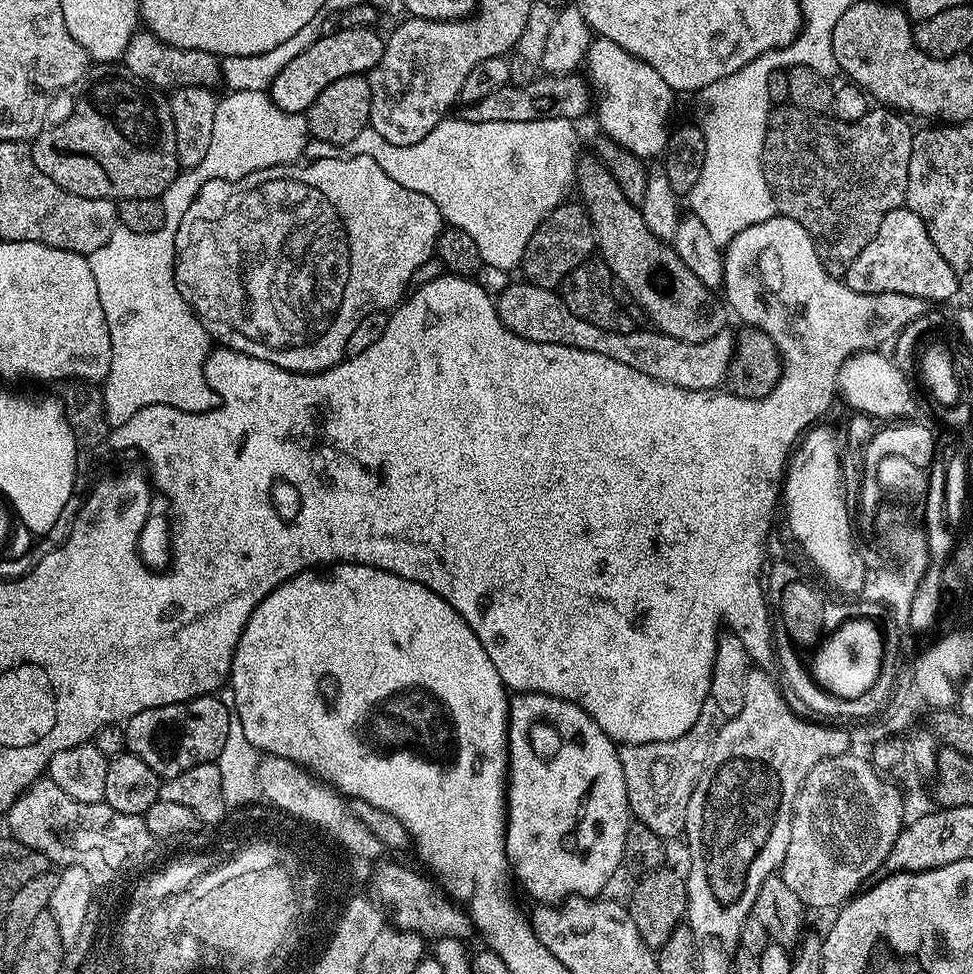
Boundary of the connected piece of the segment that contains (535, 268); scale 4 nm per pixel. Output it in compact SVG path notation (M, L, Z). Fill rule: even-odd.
M580 202L562 203L534 230L530 242L526 242L526 254L520 263L523 279L534 286L559 289L579 264L593 259L596 251L596 231L587 208Z

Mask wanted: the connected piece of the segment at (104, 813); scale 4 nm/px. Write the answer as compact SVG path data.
M41 778L21 792L6 813L11 839L38 850L53 865L82 866L97 885L108 886L127 864L140 860L154 845L154 837L143 816L122 814L109 804L87 804L58 790L54 782Z

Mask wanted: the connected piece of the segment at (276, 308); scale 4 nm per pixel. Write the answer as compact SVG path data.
M337 154L334 158L270 166L254 174L246 174L246 178L241 180L211 180L198 190L198 198L190 202L190 210L182 214L182 222L178 226L176 284L217 345L274 362L274 366L282 366L287 372L324 372L345 359L346 342L350 342L350 334L354 334L358 322L362 322L366 314L395 309L405 299L414 270L418 270L422 262L433 259L436 243L445 227L444 215L434 202L430 202L430 198L426 198L426 194L398 186L398 182L394 182L394 178L390 178L374 158Z

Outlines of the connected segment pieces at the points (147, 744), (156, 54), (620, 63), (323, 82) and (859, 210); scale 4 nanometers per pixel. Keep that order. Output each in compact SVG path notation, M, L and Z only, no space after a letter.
M213 694L211 696L199 696L193 700L178 702L177 704L147 708L134 714L134 718L130 718L123 725L124 743L127 751L131 752L133 756L142 758L142 762L146 762L146 766L150 766L150 770L154 770L154 774L169 780L182 774L182 770L190 770L190 766L216 762L219 754L222 753L229 728L230 710L220 701L219 695Z
M136 30L122 59L127 75L151 84L157 90L175 90L178 88L211 88L221 83L221 61L209 52L186 50L163 44L152 32Z
M607 38L593 39L588 45L587 66L591 87L600 91L600 128L608 135L605 137L638 157L659 157L668 147L668 119L672 116L672 103L678 100L666 78L654 66Z
M341 28L332 33L321 34L308 49L291 59L278 76L273 79L270 95L272 101L287 112L307 113L308 107L338 78L362 76L372 71L372 67L384 53L383 35L379 36L376 28Z
M790 102L773 107L768 113L766 148L770 153L770 167L767 169L767 178L776 211L786 218L794 218L794 222L804 227L814 242L822 266L826 266L832 276L843 277L850 262L854 262L854 258L858 258L858 254L870 246L870 238L878 234L882 218L886 218L890 210L905 207L914 131L913 125L907 122L901 113L887 106L873 107L854 122L807 112L795 108Z

